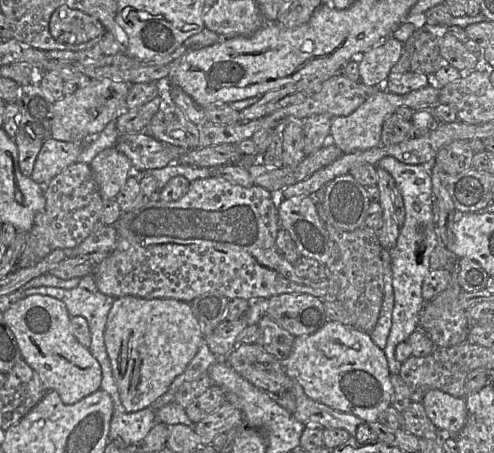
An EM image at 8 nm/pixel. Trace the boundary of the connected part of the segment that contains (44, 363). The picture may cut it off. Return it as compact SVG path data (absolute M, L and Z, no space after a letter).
M41 294L27 295L3 313L3 319L14 334L22 359L38 374L47 390L56 391L62 402L72 405L101 388L102 371L89 349L79 343L72 332L71 316L61 300Z

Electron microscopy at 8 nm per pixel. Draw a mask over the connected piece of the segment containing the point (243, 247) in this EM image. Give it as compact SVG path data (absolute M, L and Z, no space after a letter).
M208 177L191 182L185 195L176 201L145 201L140 208L130 212L124 212L117 223L112 225L115 226L118 232L117 245L93 271L97 288L103 294L111 296L114 299L122 296L136 296L145 299L171 298L189 304L195 298L208 292L218 292L229 300L244 299L248 302L256 298L269 299L272 296L286 293L305 293L322 300L335 299L335 297L331 297L331 282L328 278L313 281L300 277L296 273L295 265L288 262L278 252L276 248L276 238L280 226L277 209L275 198L263 187L256 185L243 187L218 177Z

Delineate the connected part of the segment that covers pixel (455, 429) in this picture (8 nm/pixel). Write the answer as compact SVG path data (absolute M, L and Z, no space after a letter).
M433 389L424 395L422 405L441 435L455 437L466 423L467 407L464 398Z

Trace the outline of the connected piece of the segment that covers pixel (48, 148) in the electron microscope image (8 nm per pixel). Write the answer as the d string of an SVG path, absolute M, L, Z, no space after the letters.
M47 139L38 153L30 178L41 186L47 186L53 178L77 162L83 146L81 142Z

